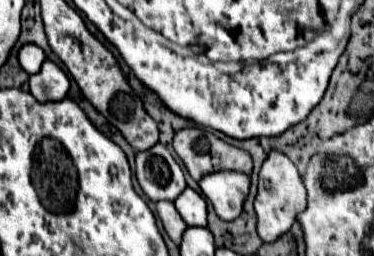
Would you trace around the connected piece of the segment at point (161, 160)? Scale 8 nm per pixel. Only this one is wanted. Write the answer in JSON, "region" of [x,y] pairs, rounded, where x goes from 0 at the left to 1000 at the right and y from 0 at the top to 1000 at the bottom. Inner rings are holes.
{"region":[[[433,563],[364,602],[364,695],[385,758],[412,789],[471,781],[497,734],[497,695],[481,641]]]}

